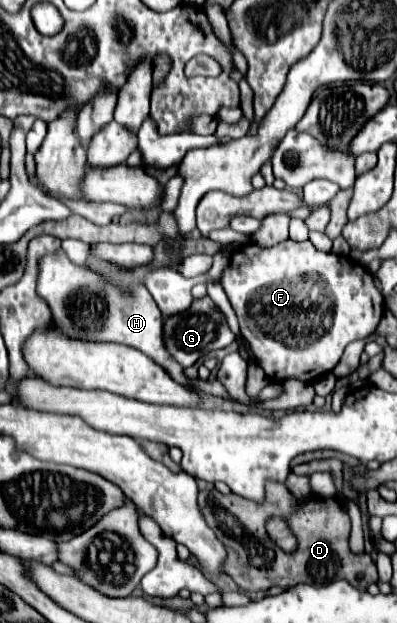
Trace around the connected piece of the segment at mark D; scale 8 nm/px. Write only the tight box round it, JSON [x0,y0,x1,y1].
[199,481,377,591]

